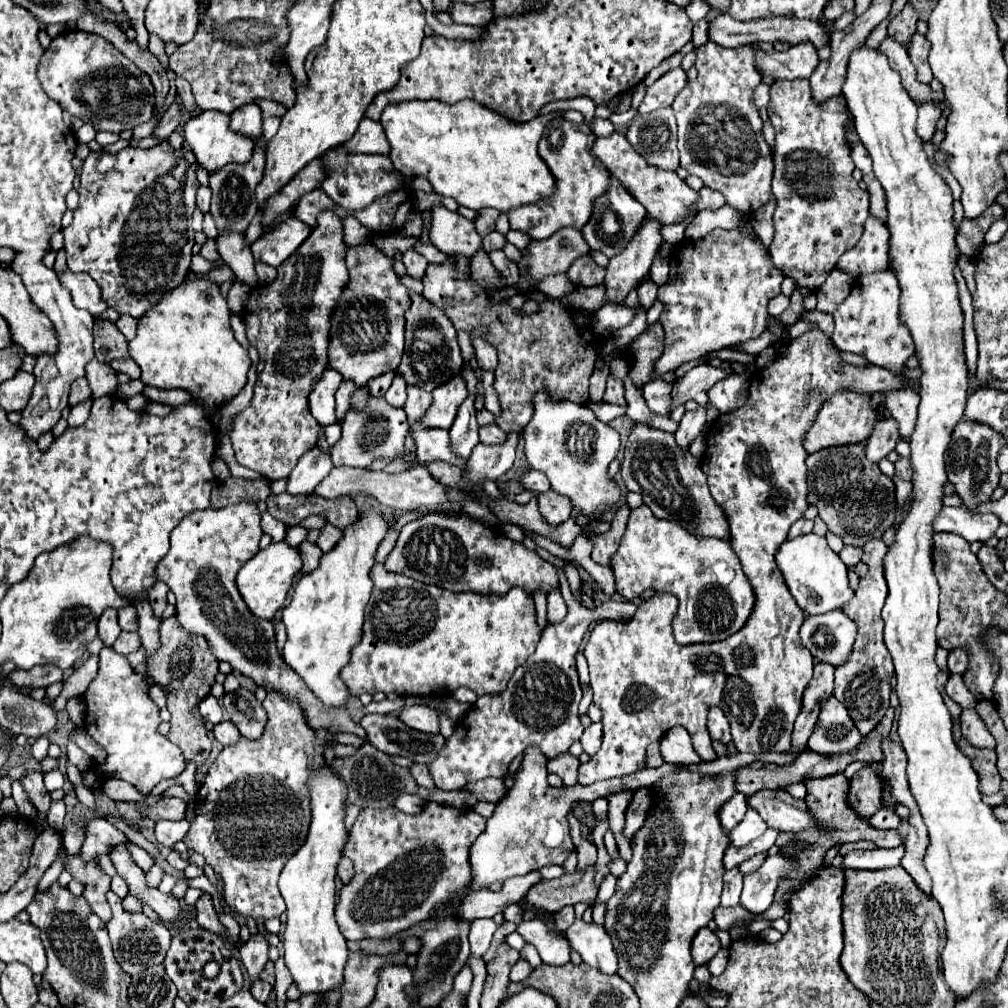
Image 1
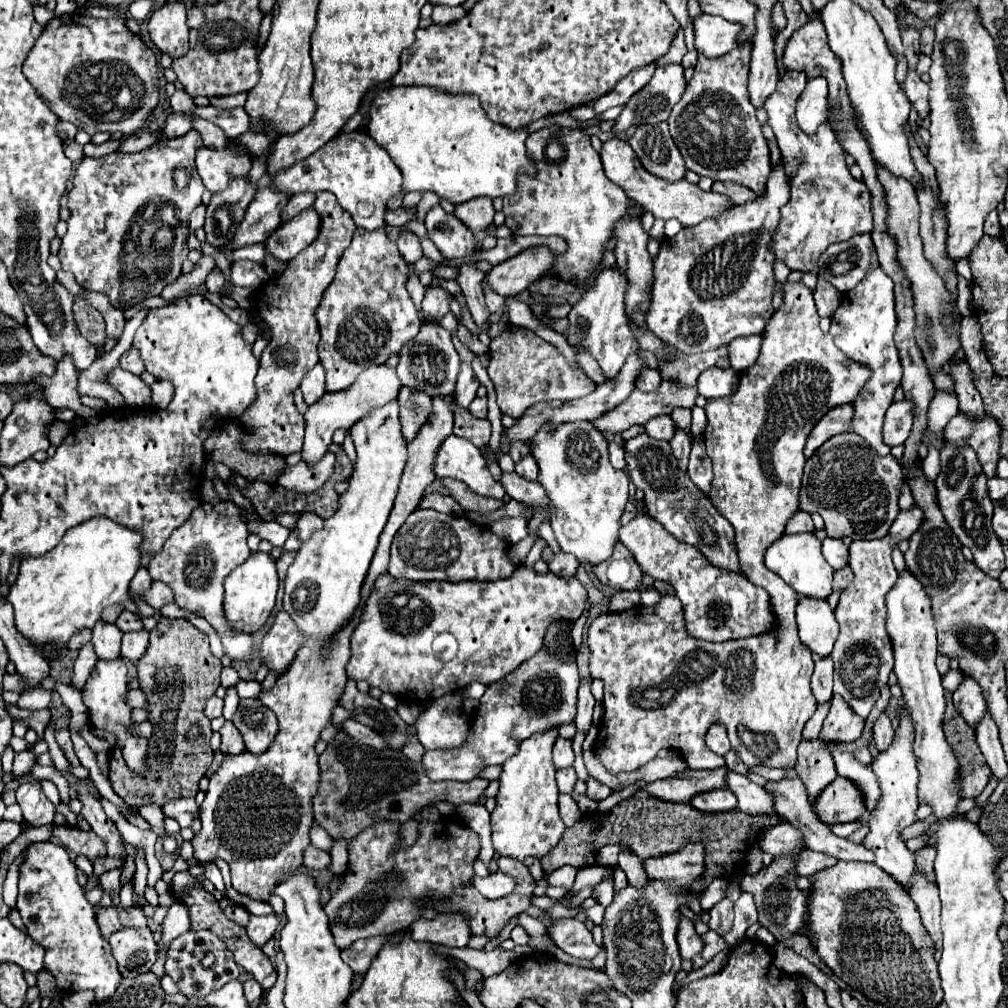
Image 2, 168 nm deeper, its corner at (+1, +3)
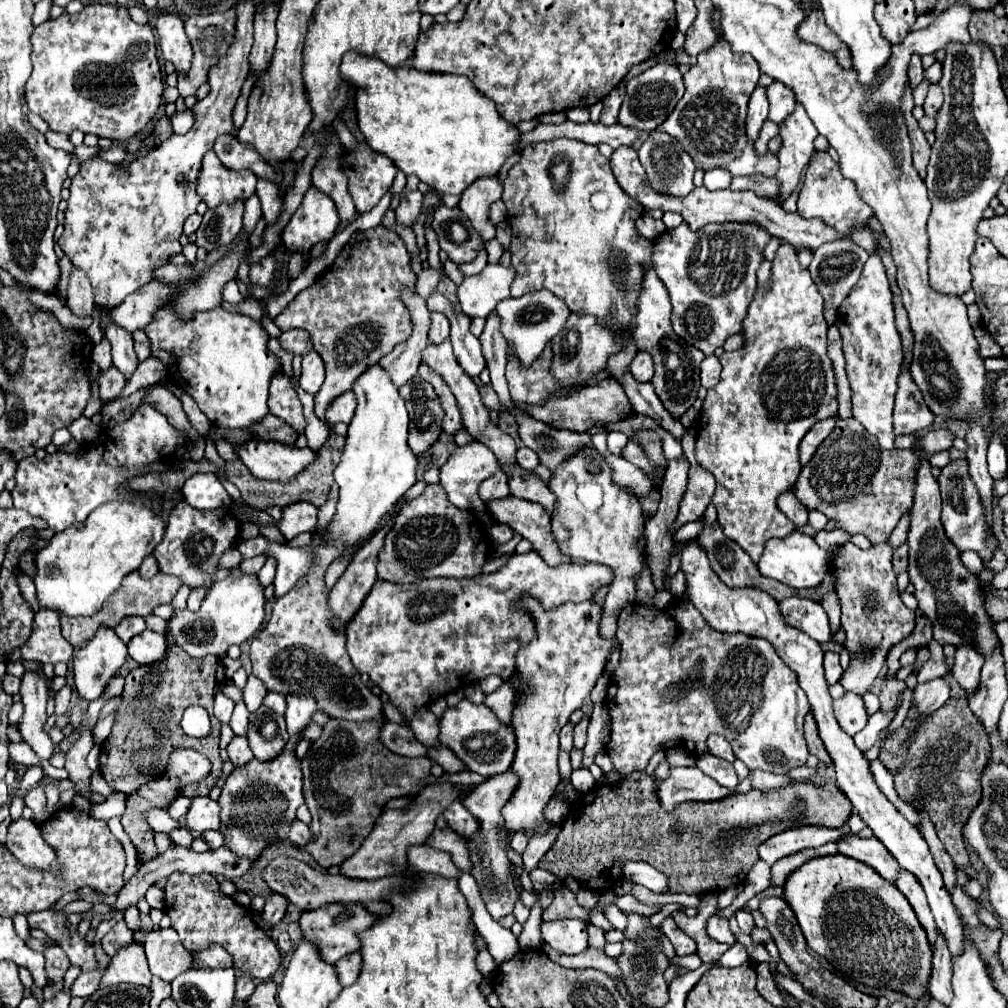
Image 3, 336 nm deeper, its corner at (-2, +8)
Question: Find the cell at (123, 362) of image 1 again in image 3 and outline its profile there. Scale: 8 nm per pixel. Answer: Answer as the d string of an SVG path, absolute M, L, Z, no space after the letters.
M136 330L134 334L134 350L136 350L136 354L138 354L138 360L142 362L142 360L146 360L148 356L150 356L150 340L148 340L148 336L144 334L144 330Z

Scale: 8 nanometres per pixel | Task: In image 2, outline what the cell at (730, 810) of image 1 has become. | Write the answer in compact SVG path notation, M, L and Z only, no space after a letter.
M715 789L707 793L699 793L691 799L691 805L699 811L707 813L721 813L737 809L737 797L729 789Z

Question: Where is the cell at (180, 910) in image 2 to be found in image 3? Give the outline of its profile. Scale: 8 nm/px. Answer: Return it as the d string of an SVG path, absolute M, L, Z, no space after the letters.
M174 928L150 930L144 936L144 950L150 972L166 982L172 982L180 972L192 966L192 956L182 946Z

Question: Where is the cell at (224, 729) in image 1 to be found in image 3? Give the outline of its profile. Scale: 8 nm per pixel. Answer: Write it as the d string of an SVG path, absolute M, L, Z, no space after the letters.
M236 736L236 738L230 742L230 746L226 748L226 752L228 752L230 762L232 762L234 766L246 766L246 764L254 758L254 754L252 754L252 750L250 750L250 746L248 746L248 740L246 740L246 738L240 738L240 736Z

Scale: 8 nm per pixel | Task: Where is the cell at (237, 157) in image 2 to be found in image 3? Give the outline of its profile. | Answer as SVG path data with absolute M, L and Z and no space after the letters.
M208 150L202 160L202 172L198 180L198 194L208 208L216 208L226 202L244 202L256 192L256 176L250 170L226 170L216 158L214 150Z

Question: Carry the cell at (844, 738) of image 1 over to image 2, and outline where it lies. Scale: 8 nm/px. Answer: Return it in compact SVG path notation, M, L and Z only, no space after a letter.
M833 695L831 709L827 719L823 721L819 739L823 739L823 743L849 743L859 739L863 725L865 721L861 721L861 717L853 713L853 709L841 699L841 695Z

